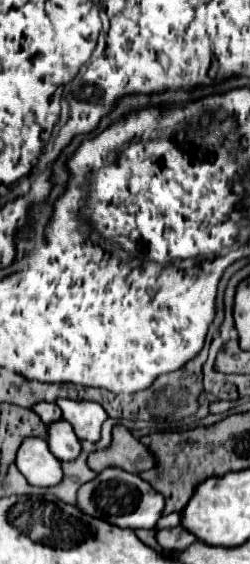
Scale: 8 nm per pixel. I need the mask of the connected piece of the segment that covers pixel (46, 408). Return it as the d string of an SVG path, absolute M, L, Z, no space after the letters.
M45 401L43 403L37 403L33 407L33 411L43 419L45 425L51 425L51 423L57 423L57 421L63 419L63 413L59 411L59 407L55 403L45 403Z

